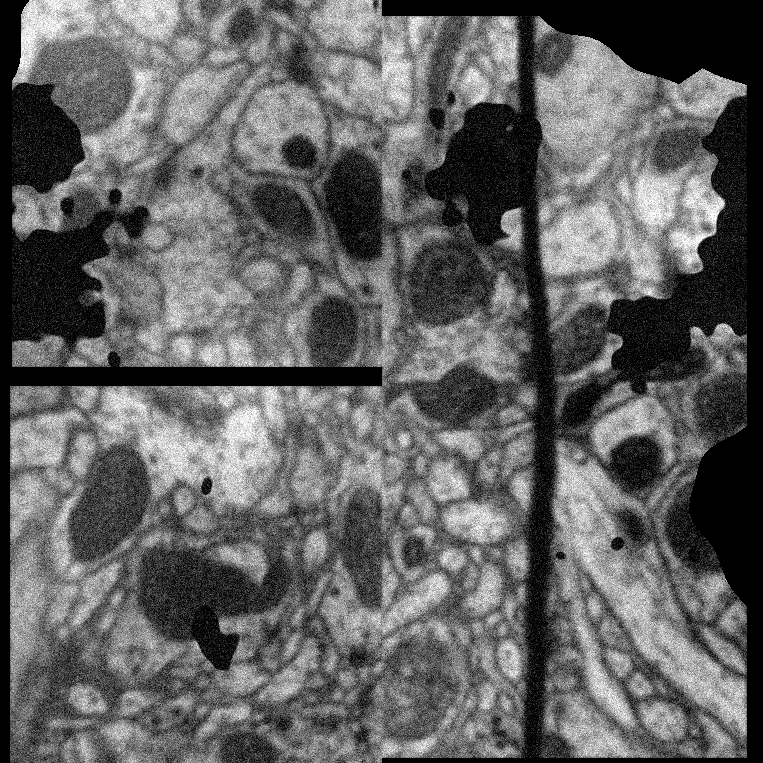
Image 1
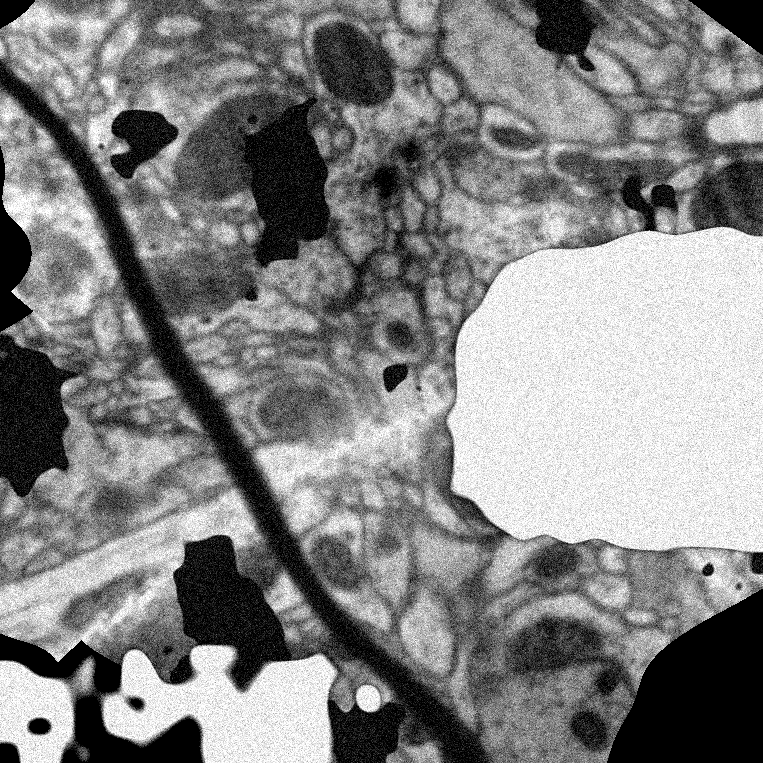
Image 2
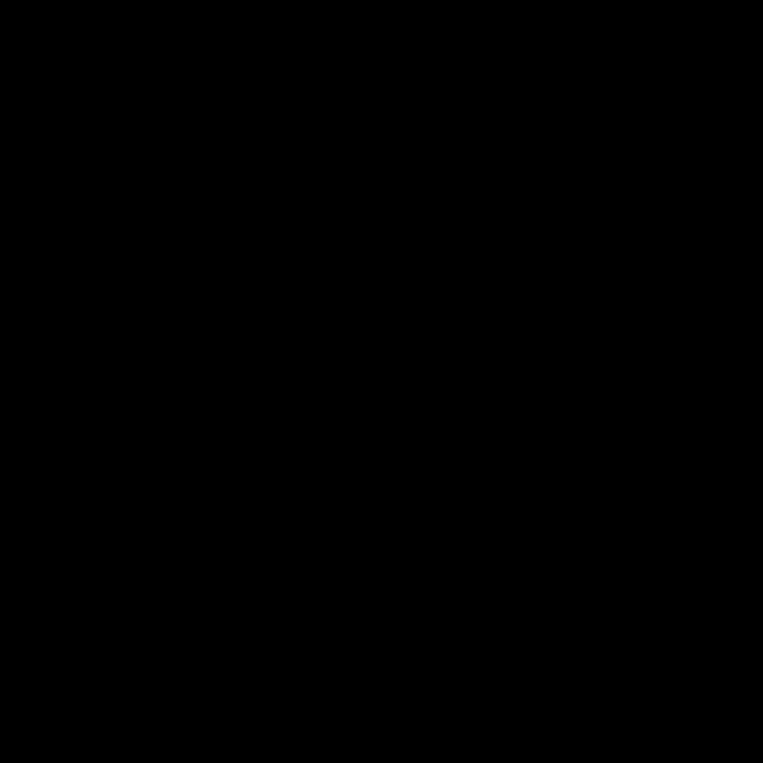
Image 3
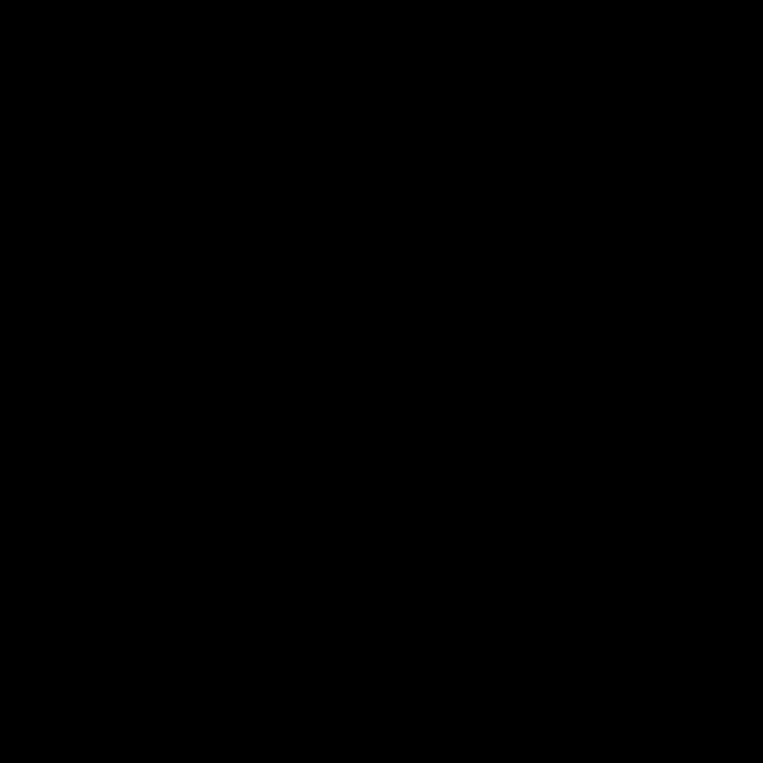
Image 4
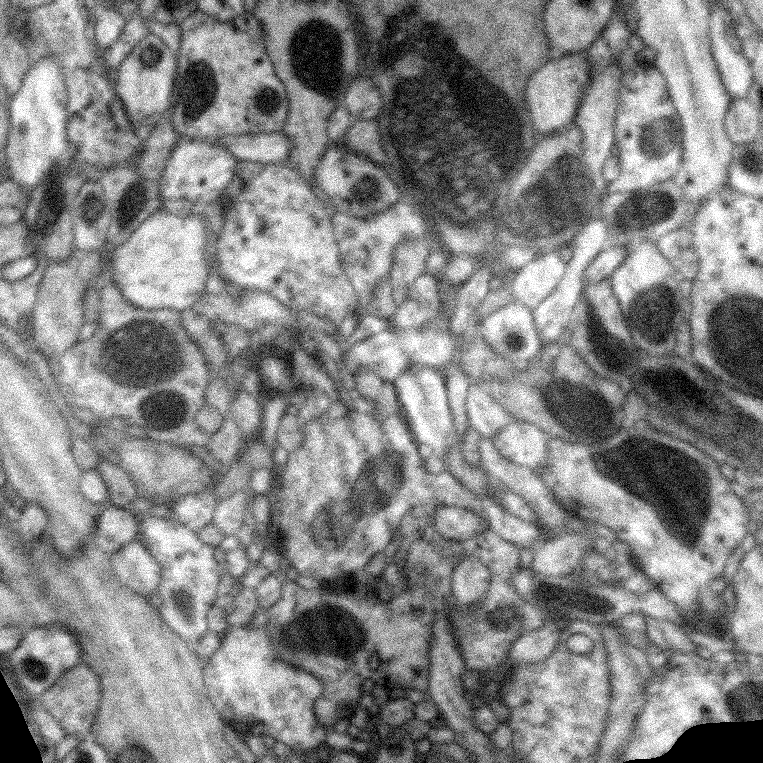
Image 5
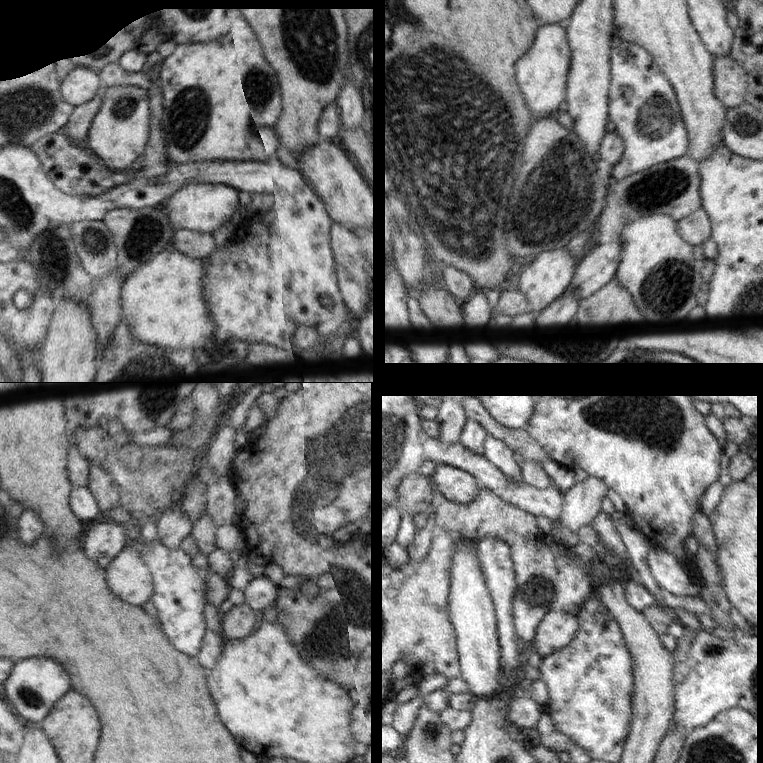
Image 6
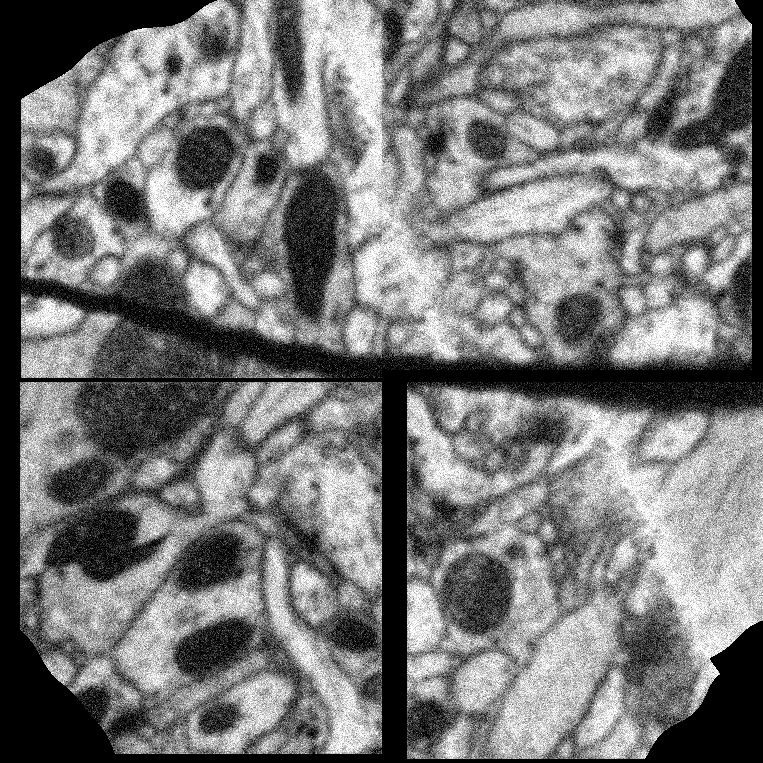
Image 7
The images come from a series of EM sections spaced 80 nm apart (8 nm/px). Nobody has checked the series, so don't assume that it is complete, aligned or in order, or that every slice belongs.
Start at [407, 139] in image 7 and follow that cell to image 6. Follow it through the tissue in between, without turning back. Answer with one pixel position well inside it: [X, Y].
[325, 433]

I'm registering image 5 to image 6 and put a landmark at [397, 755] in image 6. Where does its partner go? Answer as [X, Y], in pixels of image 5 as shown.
[365, 761]

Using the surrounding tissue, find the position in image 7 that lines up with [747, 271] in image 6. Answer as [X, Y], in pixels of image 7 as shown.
[179, 80]

